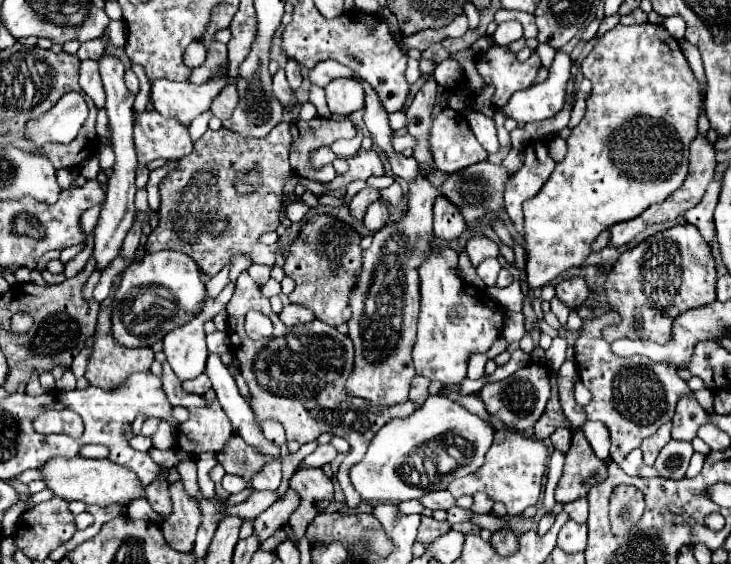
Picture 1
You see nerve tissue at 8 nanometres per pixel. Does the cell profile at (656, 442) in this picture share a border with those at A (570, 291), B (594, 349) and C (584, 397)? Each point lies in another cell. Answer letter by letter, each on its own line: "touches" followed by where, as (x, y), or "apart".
A: apart
B: touches (654, 432)
C: apart

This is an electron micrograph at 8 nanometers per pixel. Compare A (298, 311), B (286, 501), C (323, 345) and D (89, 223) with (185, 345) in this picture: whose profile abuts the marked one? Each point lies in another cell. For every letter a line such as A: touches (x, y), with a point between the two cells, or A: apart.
A: apart
B: apart
C: touches (232, 295)
D: apart

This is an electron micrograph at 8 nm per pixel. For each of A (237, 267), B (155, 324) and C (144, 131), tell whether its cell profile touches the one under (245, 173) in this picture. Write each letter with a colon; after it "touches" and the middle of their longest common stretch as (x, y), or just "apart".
A: touches (242, 255)
B: touches (178, 251)
C: touches (185, 156)

